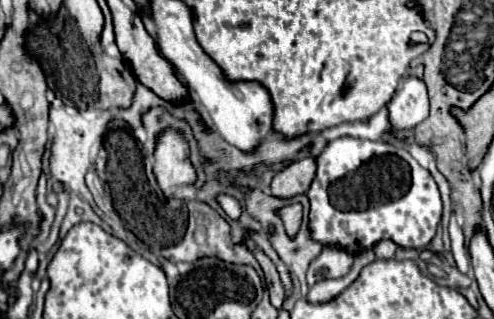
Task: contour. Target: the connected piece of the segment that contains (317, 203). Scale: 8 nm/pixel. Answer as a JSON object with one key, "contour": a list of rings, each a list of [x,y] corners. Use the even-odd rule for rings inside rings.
{"contour":[[[338,137],[326,145],[326,149],[316,157],[316,163],[318,171],[308,191],[310,231],[312,239],[320,241],[322,245],[336,245],[356,255],[364,249],[374,247],[382,239],[392,239],[396,245],[406,249],[424,249],[436,235],[436,227],[442,217],[438,187],[432,175],[406,149],[394,147],[392,143],[384,141]]]}

